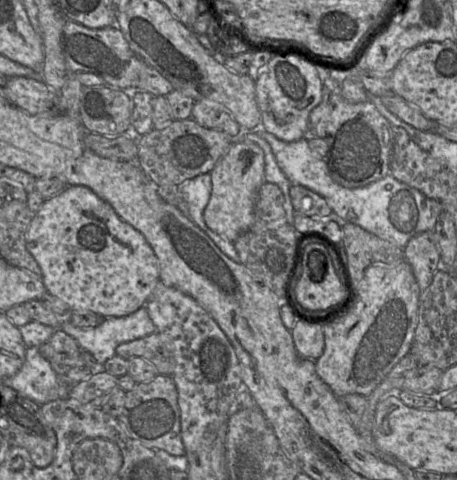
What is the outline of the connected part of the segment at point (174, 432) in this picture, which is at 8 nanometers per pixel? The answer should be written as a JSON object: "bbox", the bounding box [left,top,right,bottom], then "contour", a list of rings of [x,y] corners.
{"bbox":[117,374,185,456],"contour":[[[157,374],[152,381],[138,383],[133,390],[126,392],[125,405],[117,420],[133,439],[145,447],[164,450],[173,456],[185,456],[178,392],[171,376]]]}

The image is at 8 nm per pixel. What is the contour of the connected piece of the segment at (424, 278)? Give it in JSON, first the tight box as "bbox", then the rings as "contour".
{"bbox":[403,231,441,291],"contour":[[[433,231],[423,232],[411,238],[403,248],[403,255],[403,259],[411,266],[420,291],[424,291],[431,284],[435,272],[441,267],[440,253]]]}

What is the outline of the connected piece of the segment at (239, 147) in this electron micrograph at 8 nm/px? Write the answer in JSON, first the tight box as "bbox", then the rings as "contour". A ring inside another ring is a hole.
{"bbox":[203,141,265,242],"contour":[[[234,141],[210,172],[211,196],[203,212],[206,225],[234,242],[254,222],[254,208],[258,191],[265,180],[265,158],[263,150],[250,141]]]}

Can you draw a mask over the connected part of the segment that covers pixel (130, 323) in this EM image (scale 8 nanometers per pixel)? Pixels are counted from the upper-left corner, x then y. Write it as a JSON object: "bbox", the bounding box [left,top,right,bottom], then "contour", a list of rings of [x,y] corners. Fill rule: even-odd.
{"bbox":[61,307,156,367],"contour":[[[145,307],[127,316],[105,318],[93,328],[79,328],[65,322],[61,329],[76,340],[81,350],[92,354],[100,367],[116,355],[115,350],[119,344],[156,332]]]}

